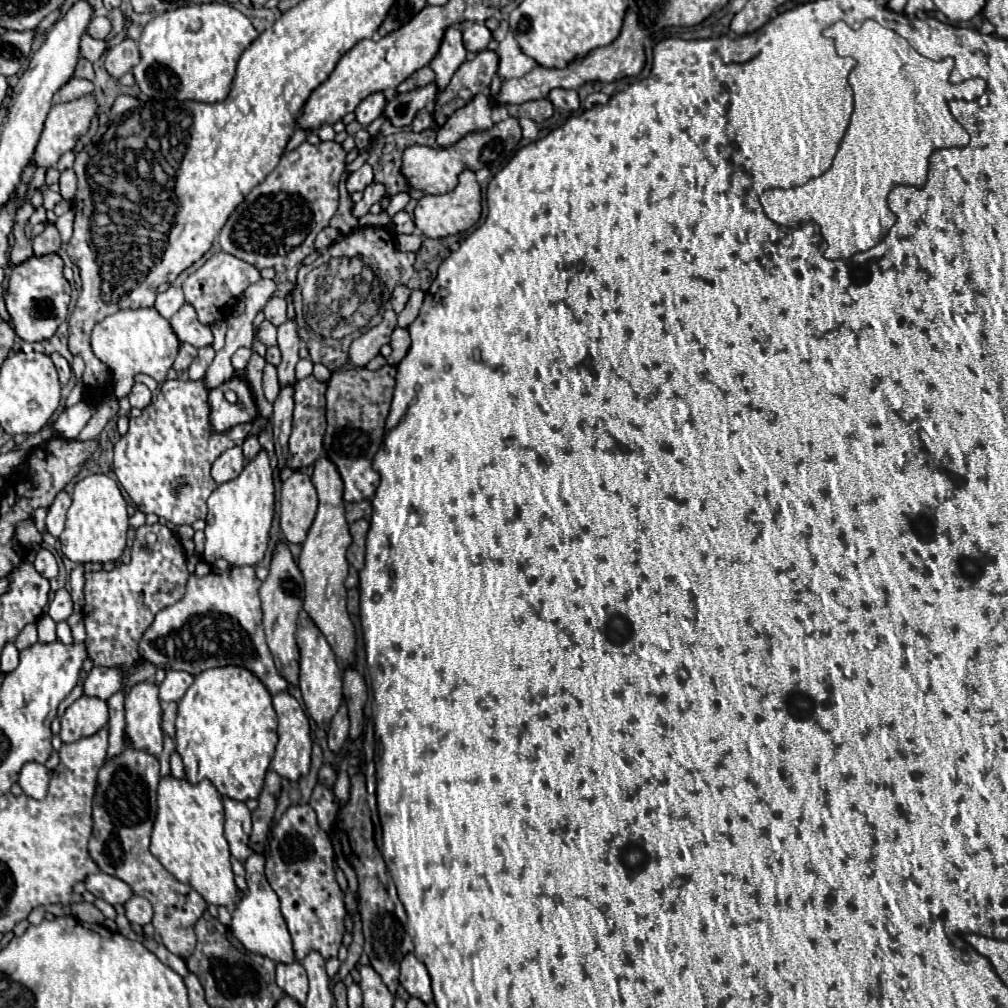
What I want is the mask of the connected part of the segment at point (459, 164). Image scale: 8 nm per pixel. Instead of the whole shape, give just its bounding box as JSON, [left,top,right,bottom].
[400,117,522,195]

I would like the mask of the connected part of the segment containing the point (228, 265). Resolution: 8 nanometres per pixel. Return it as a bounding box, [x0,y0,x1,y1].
[182,251,260,325]

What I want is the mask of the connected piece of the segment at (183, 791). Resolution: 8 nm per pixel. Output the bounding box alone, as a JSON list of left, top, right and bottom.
[152,777,240,907]

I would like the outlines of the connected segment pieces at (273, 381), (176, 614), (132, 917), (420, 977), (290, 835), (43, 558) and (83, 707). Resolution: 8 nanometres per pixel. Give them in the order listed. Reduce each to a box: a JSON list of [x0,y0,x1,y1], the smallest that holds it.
[[264,363,280,403],[140,567,288,695],[126,895,152,925],[400,953,432,1005],[266,805,344,961],[34,549,58,579],[60,695,108,743]]

